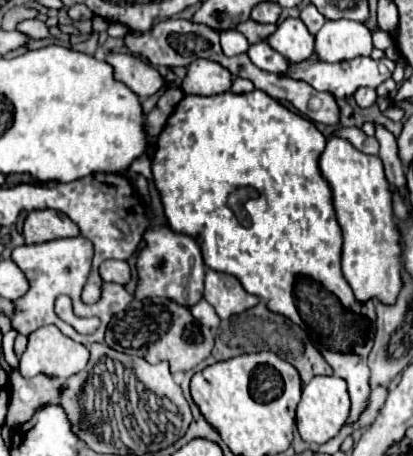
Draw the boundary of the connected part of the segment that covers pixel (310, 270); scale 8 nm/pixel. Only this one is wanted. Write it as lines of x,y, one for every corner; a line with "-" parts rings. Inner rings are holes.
259,89
243,95
231,91
211,97
185,95
157,141
151,165
169,227
199,243
207,267
235,275
247,293
257,295
267,303
267,309
283,313
283,317
295,321
301,329
307,329
307,335
315,341
317,349
321,349
333,373
347,381
351,395
351,415
347,423
353,423
365,409
371,391
371,371
367,367
369,351
363,351
363,347
371,339
375,305
373,301
355,301
355,295
341,273
341,229
333,211
331,189
319,171
319,155
325,143
327,139
309,119
285,109
279,101
-
183,147
189,151
187,161
183,161
183,151
177,151
-
251,187
255,191
251,201
247,201
251,225
239,225
235,213
227,209
227,197
231,197
231,189

